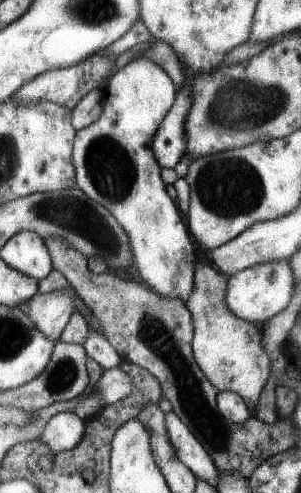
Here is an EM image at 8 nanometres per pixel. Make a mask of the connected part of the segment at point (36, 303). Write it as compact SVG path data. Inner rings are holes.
M52 290L34 293L34 296L19 302L17 307L26 314L32 324L54 344L75 309L68 290Z

